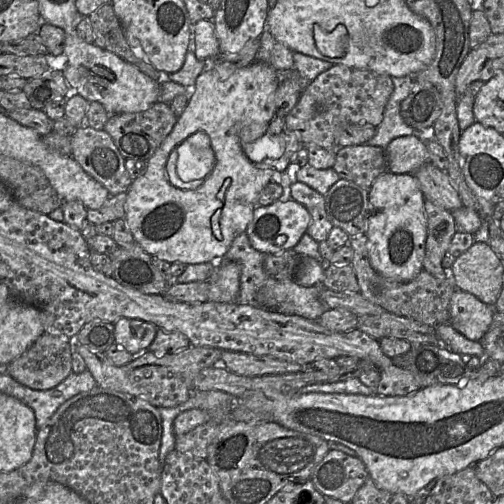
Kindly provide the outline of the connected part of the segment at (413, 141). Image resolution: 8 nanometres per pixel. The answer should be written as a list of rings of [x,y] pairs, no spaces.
[[[400,136],[385,148],[388,171],[395,174],[413,174],[430,161],[425,142],[415,136]]]

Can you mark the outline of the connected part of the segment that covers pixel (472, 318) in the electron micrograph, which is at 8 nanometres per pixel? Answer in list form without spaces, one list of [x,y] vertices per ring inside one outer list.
[[[455,288],[450,299],[449,323],[467,339],[480,341],[492,323],[493,312],[493,306]]]

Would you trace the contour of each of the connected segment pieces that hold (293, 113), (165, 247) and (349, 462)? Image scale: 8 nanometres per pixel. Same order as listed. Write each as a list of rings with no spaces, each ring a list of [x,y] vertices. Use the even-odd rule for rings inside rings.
[[[336,64],[306,85],[285,120],[301,144],[315,144],[328,150],[336,150],[336,126],[356,123],[377,127],[383,119],[392,91],[392,77],[388,75]]]
[[[256,60],[245,67],[218,62],[197,78],[187,107],[153,156],[146,172],[134,179],[127,191],[125,219],[134,237],[150,256],[169,263],[217,263],[228,252],[235,237],[246,230],[263,188],[276,170],[253,162],[245,152],[248,143],[262,138],[274,118],[275,97],[282,74]],[[205,179],[197,186],[190,183]]]
[[[329,450],[315,467],[311,480],[325,497],[351,502],[368,477],[368,471],[359,457]]]

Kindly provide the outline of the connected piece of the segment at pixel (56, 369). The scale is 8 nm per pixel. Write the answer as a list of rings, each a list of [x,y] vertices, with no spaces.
[[[44,333],[21,356],[8,365],[8,374],[22,385],[35,390],[49,390],[72,373],[74,339],[66,335]]]

